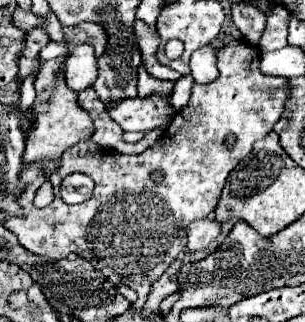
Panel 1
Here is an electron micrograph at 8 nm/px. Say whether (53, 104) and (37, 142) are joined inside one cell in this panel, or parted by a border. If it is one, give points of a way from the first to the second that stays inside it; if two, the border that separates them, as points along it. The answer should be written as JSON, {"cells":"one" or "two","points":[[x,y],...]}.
{"cells":"one","points":[[47,119]]}

